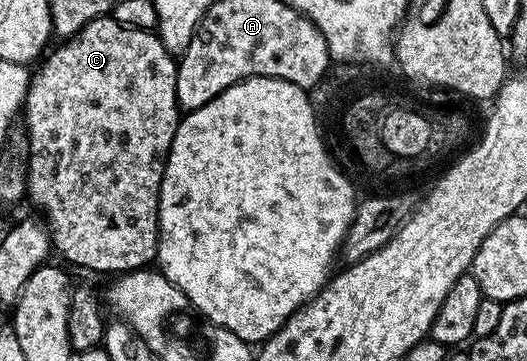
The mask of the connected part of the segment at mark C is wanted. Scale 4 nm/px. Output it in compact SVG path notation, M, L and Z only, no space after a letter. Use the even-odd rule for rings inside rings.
M103 17L88 21L88 25L84 25L84 29L80 29L75 35L69 36L63 43L66 43L63 47L56 48L50 56L47 54L45 58L41 60L41 63L43 62L42 68L40 68L39 71L35 70L33 74L31 74L30 87L26 90L26 102L24 104L26 123L24 122L24 130L26 132L26 139L30 142L30 153L26 160L26 193L29 202L34 202L35 205L43 211L41 214L44 216L45 222L50 228L53 250L57 252L57 254L59 251L68 262L75 263L76 266L83 267L86 271L114 271L110 273L141 271L149 268L158 257L158 194L160 193L160 185L162 184L162 174L166 168L166 158L170 152L170 146L172 145L174 134L180 122L180 108L178 106L178 98L176 97L176 73L178 72L178 65L175 56L170 54L169 49L162 44L162 40L158 38L154 31L141 31L135 27L125 27L124 25L120 25L112 17Z

